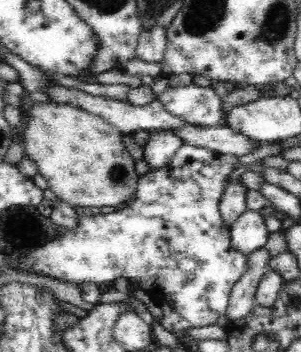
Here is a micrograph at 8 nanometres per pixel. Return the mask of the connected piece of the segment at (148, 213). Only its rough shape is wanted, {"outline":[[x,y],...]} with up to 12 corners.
{"outline":[[183,143],[122,210],[23,254],[120,276],[177,334],[215,324],[247,255],[219,202],[237,155]]}

